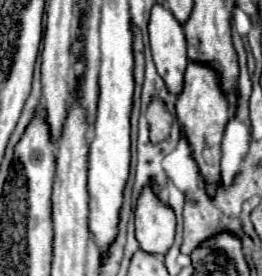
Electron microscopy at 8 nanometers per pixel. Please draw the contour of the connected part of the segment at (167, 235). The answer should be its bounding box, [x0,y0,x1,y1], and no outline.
[135,188,175,254]

